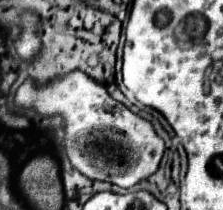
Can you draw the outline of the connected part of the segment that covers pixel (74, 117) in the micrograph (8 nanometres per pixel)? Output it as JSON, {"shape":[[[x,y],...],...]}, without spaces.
{"shape":[[[84,72],[56,76],[42,88],[36,88],[34,82],[28,80],[18,88],[16,104],[22,108],[34,108],[42,116],[60,114],[64,118],[66,154],[72,166],[90,180],[104,180],[122,188],[132,188],[140,180],[152,176],[160,166],[164,142],[156,136],[152,124],[110,98],[106,88],[100,82],[84,76]]]}

